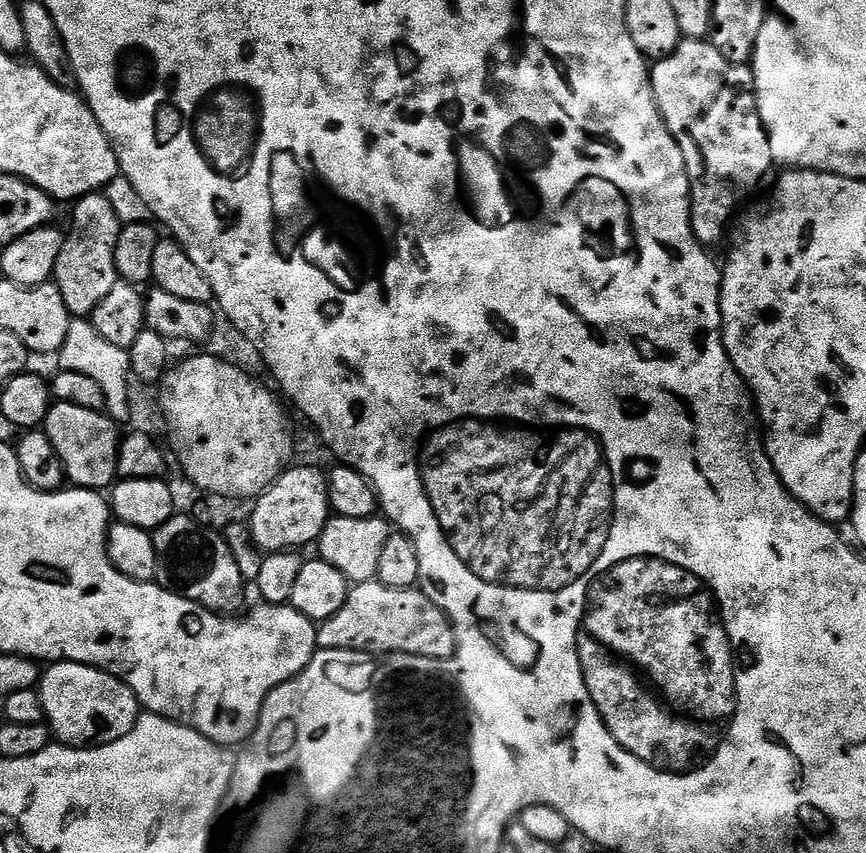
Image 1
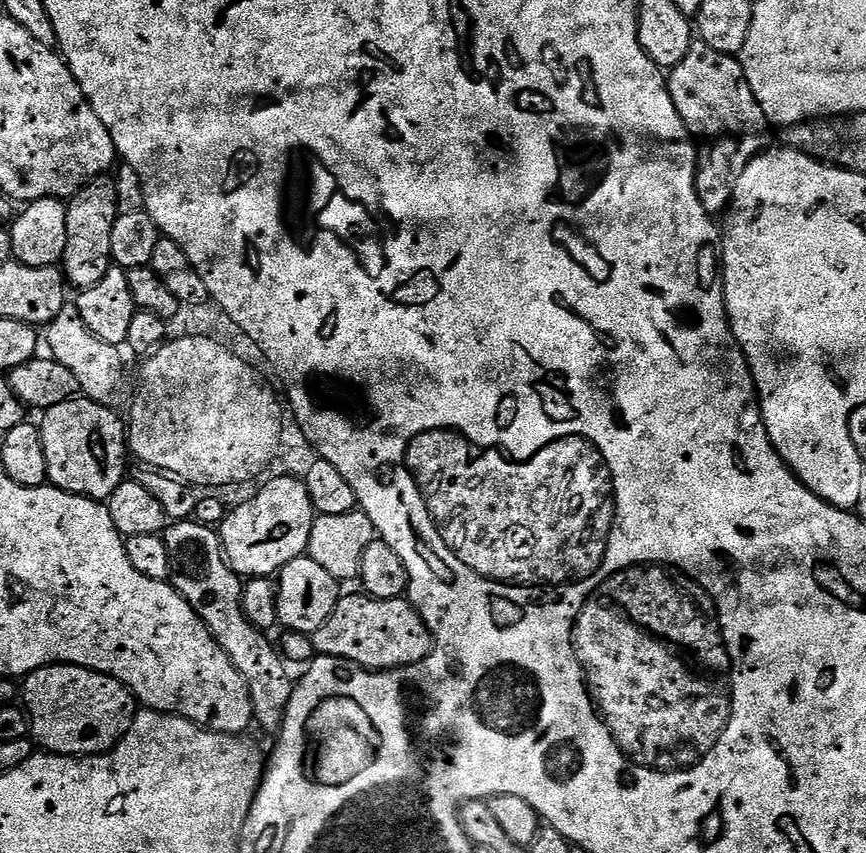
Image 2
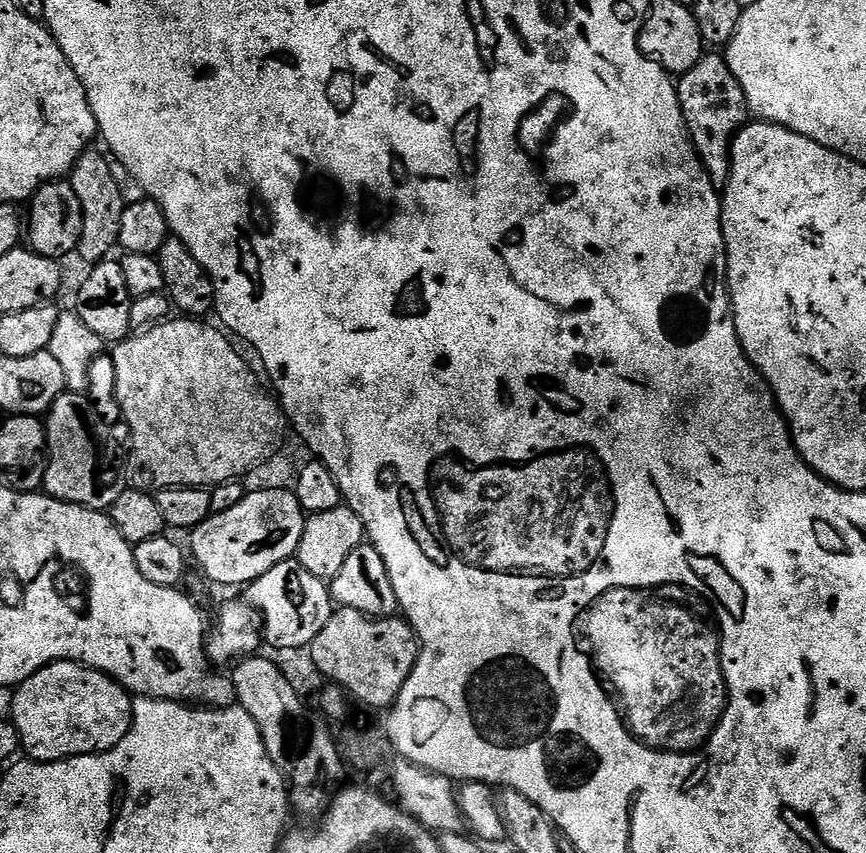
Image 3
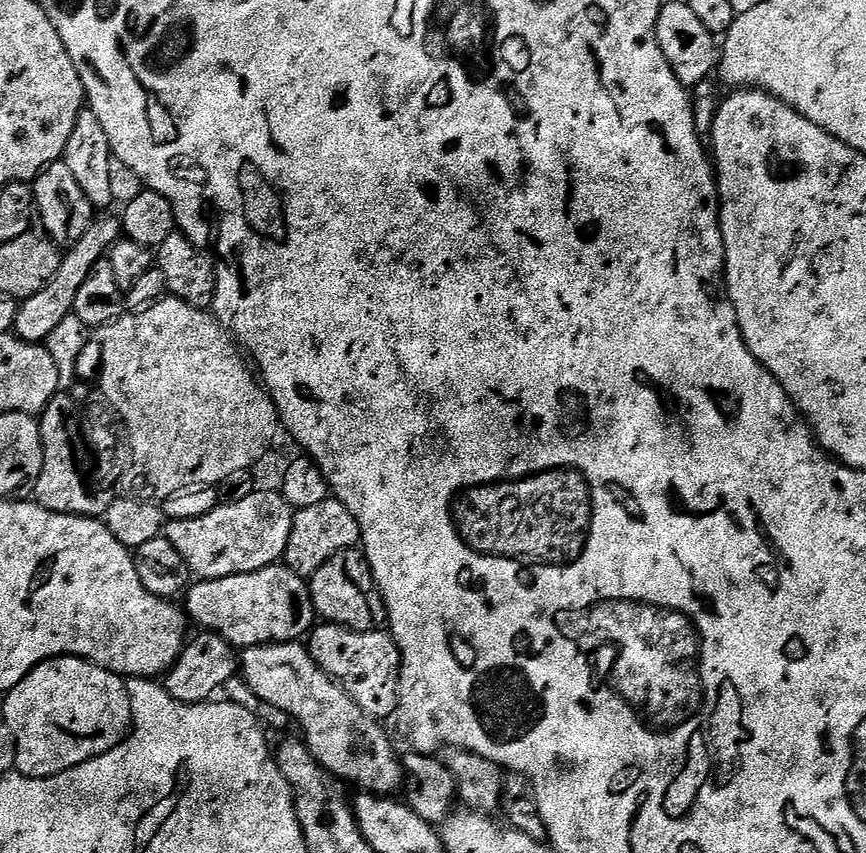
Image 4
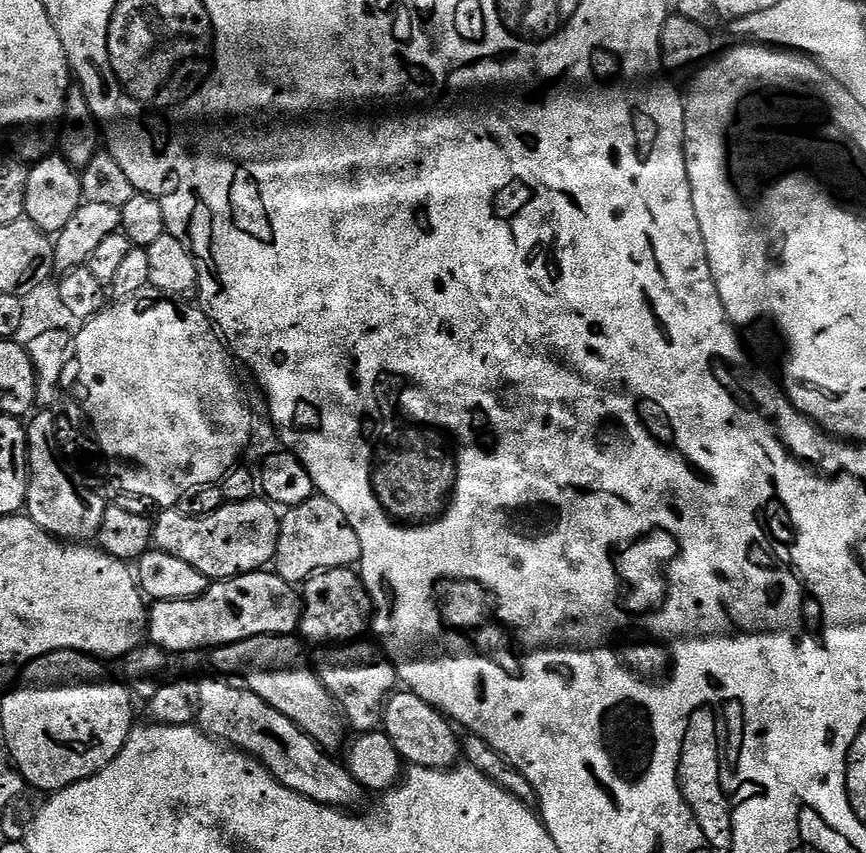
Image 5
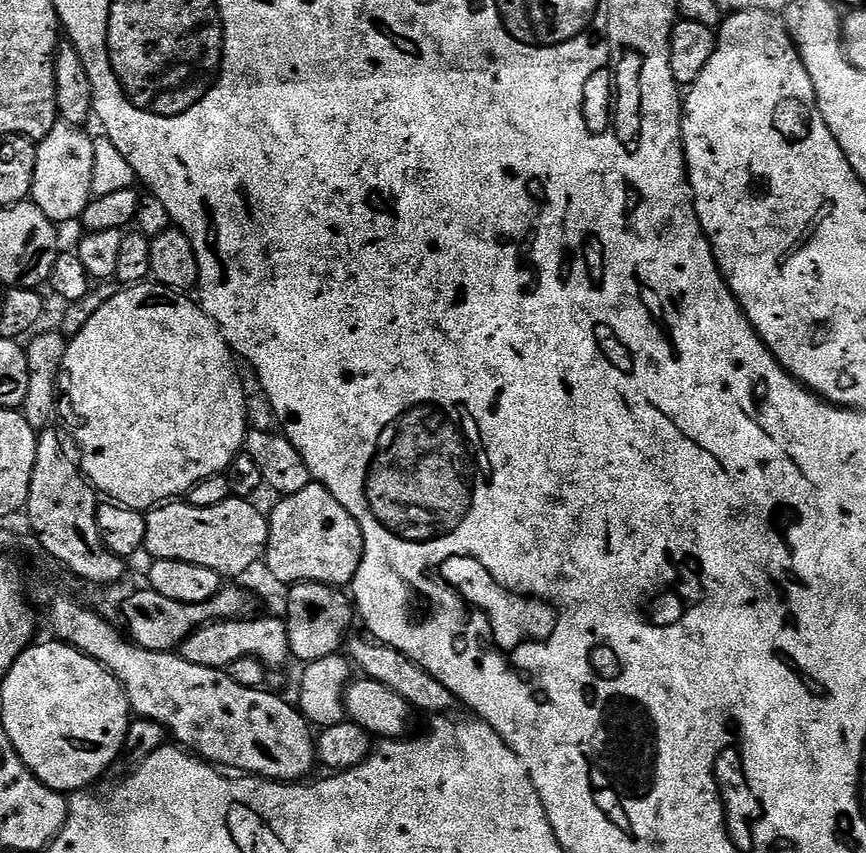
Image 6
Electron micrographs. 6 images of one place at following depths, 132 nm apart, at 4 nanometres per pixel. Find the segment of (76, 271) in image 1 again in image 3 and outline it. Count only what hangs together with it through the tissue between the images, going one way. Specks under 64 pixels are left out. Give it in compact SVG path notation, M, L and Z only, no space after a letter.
M89 150L82 153L70 173L70 183L74 194L78 194L78 202L82 202L84 215L78 256L81 256L88 266L98 264L113 255L112 247L115 249L120 239L122 214L126 207L122 190L118 190L118 182L114 182L109 157L101 152Z

